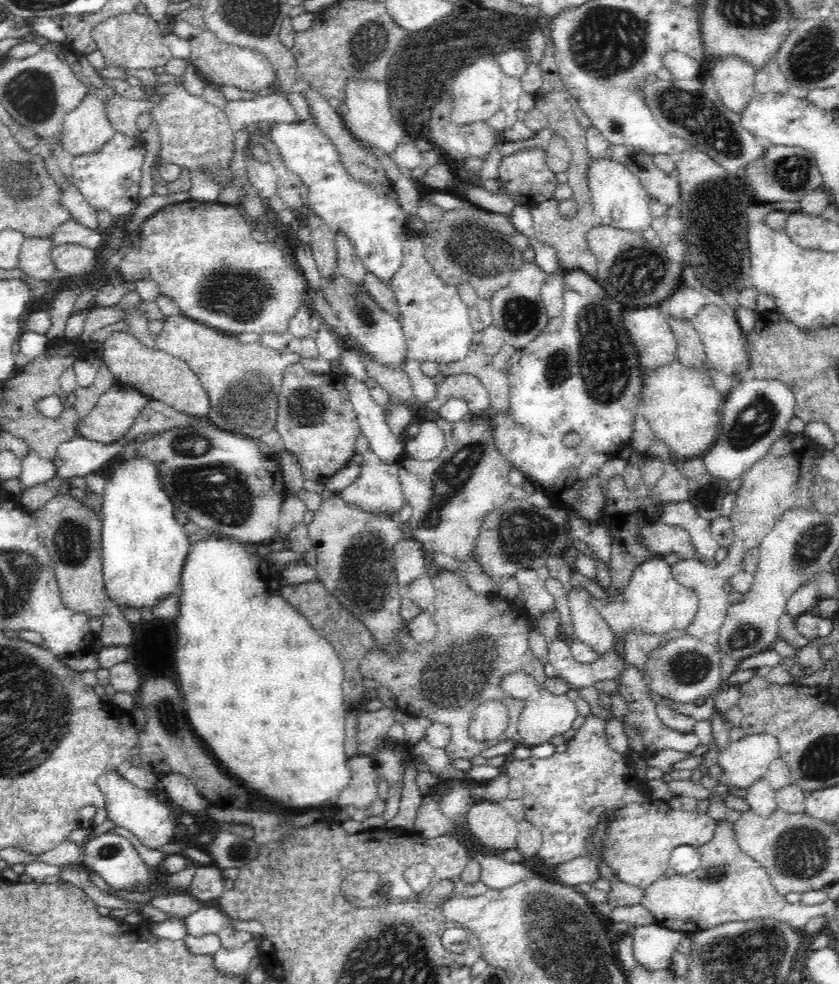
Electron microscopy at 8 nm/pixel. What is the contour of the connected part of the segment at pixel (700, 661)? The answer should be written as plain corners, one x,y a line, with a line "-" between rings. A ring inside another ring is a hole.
688,634
680,640
666,642
664,646
660,644
660,648
652,650
652,654
646,660
648,688
678,702
696,702
698,698
706,698
710,690
714,690
720,684
720,658
722,656
716,650
716,646

